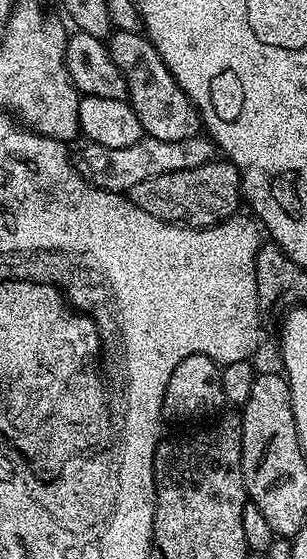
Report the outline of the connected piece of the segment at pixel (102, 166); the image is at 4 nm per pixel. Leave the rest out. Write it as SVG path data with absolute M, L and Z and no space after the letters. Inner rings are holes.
M144 135L140 137L137 143L118 145L117 147L83 143L83 146L79 150L74 150L71 153L71 166L79 172L81 179L85 179L93 187L127 195L130 194L133 187L137 187L137 183L141 183L145 179L153 179L156 175L168 173L169 171L185 171L189 167L201 167L207 161L212 160L216 156L216 153L217 146L215 142L206 135L200 135L193 139L181 139L177 143L165 143L161 139L153 139Z

